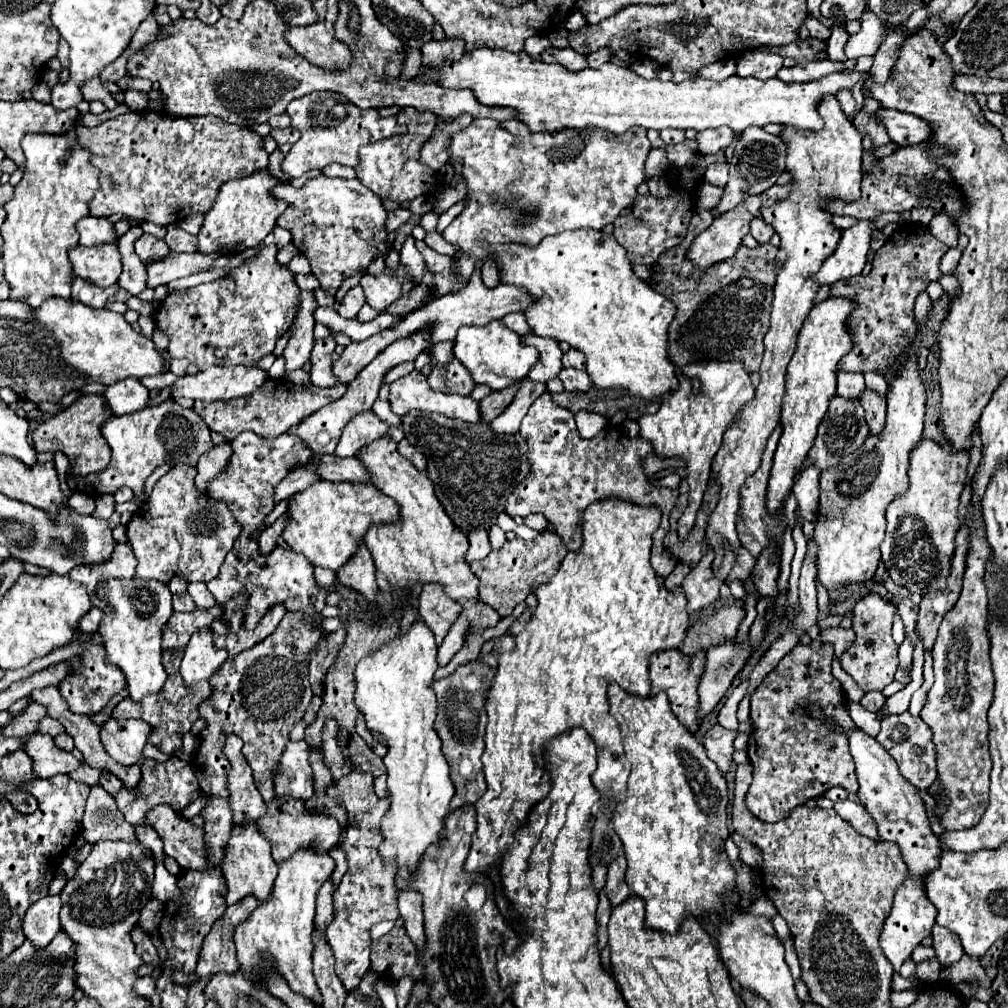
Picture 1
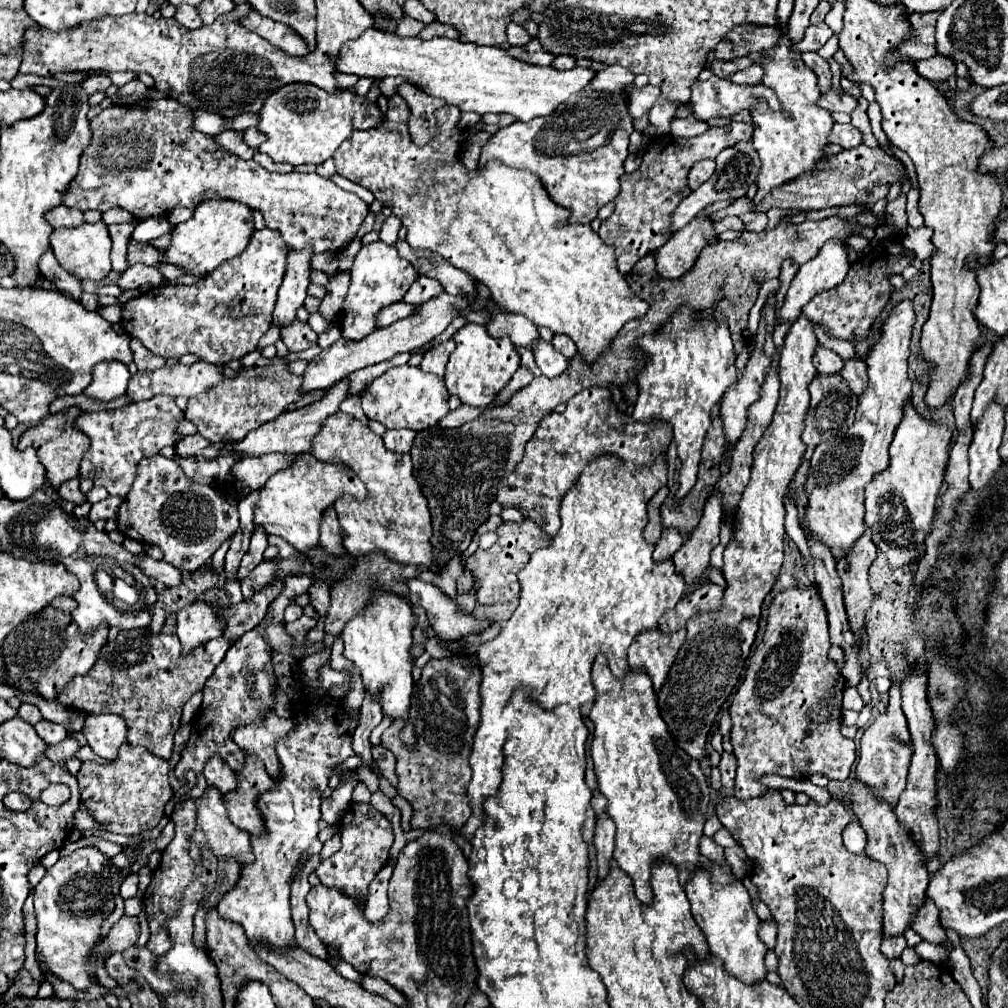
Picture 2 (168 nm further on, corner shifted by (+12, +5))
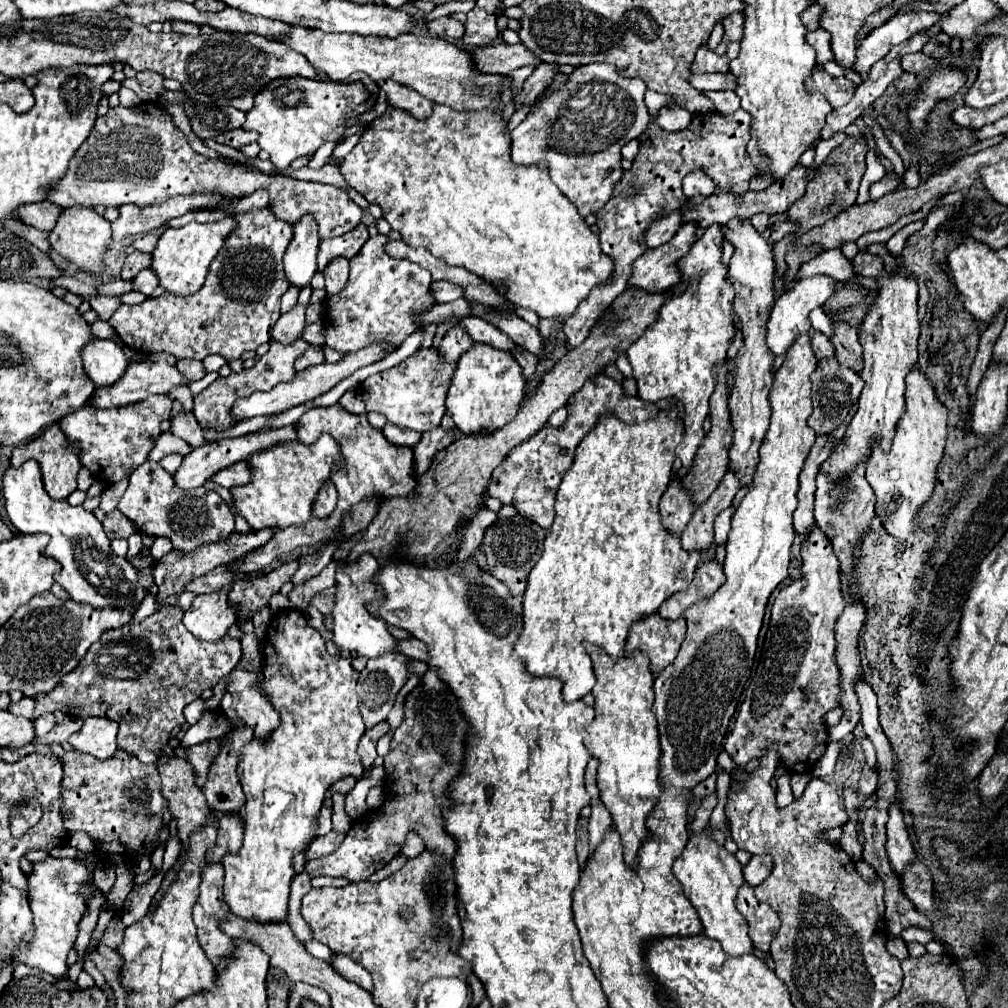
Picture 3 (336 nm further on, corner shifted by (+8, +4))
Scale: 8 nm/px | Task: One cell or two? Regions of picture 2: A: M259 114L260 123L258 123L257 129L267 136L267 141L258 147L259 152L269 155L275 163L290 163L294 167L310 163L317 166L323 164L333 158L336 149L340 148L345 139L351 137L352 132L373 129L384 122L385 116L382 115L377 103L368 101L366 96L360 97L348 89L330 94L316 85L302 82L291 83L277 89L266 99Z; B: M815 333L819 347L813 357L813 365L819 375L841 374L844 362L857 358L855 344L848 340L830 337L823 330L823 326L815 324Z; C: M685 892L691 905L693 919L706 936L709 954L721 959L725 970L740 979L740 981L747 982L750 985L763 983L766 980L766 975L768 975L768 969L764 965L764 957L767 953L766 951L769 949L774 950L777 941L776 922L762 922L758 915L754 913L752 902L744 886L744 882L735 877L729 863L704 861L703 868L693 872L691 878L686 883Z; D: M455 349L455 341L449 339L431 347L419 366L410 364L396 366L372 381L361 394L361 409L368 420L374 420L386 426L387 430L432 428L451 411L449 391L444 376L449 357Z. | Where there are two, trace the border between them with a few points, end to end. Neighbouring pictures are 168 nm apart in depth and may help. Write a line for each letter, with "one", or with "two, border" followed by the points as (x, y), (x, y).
A: one
B: two, border (819, 344), (833, 350), (844, 361)
C: two, border (762, 922), (759, 927), (758, 936), (768, 949)
D: two, border (418, 366), (425, 372), (438, 375), (443, 380)

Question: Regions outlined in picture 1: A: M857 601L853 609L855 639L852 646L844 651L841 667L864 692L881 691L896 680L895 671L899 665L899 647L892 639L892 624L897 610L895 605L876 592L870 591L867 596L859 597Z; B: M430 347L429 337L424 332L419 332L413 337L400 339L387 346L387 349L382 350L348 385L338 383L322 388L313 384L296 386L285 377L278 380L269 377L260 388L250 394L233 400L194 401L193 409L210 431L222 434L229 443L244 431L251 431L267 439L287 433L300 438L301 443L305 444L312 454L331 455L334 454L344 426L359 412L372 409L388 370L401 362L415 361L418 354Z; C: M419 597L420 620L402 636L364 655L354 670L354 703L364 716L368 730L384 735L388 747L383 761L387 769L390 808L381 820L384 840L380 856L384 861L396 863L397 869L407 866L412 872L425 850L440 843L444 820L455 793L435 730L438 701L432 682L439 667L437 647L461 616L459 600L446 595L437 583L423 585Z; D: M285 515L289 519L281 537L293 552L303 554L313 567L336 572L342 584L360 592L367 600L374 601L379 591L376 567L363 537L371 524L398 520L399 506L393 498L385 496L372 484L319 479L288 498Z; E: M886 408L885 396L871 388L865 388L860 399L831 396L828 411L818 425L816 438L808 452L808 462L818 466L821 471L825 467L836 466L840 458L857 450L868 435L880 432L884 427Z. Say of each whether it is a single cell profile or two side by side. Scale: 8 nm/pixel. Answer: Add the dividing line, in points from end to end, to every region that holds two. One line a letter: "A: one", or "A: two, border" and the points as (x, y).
A: one
B: two, border (347, 385), (345, 391), (334, 401), (313, 411), (292, 425), (287, 432)
C: two, border (420, 620), (431, 629), (437, 646)
D: two, border (363, 541), (357, 545), (348, 559), (335, 571)
E: two, border (860, 399), (859, 402), (864, 410), (864, 419), (871, 433)

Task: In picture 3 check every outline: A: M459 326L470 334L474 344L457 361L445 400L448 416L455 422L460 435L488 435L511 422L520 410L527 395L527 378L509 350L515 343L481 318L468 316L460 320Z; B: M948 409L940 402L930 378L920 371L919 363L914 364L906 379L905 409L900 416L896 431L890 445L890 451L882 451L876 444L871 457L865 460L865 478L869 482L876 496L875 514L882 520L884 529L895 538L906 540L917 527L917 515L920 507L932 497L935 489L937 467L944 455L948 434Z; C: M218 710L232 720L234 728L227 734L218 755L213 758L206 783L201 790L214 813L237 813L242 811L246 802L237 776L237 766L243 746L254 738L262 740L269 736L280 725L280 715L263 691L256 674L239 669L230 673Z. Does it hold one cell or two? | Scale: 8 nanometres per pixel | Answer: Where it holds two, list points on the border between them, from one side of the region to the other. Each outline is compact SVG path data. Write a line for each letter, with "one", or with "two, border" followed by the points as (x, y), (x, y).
A: two, border (474, 341), (488, 343), (508, 351)
B: one
C: two, border (234, 727), (239, 724), (247, 724), (252, 729), (255, 737)

